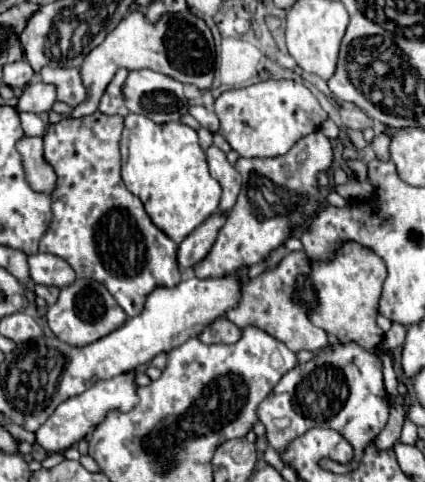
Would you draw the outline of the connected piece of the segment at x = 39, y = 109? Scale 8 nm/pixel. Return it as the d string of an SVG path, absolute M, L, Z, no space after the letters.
M35 81L35 83L29 83L27 89L23 91L21 99L19 99L19 105L17 105L17 111L31 111L31 113L45 113L45 111L51 111L53 103L57 101L57 91L55 91L55 85L51 83L43 83L43 81Z

